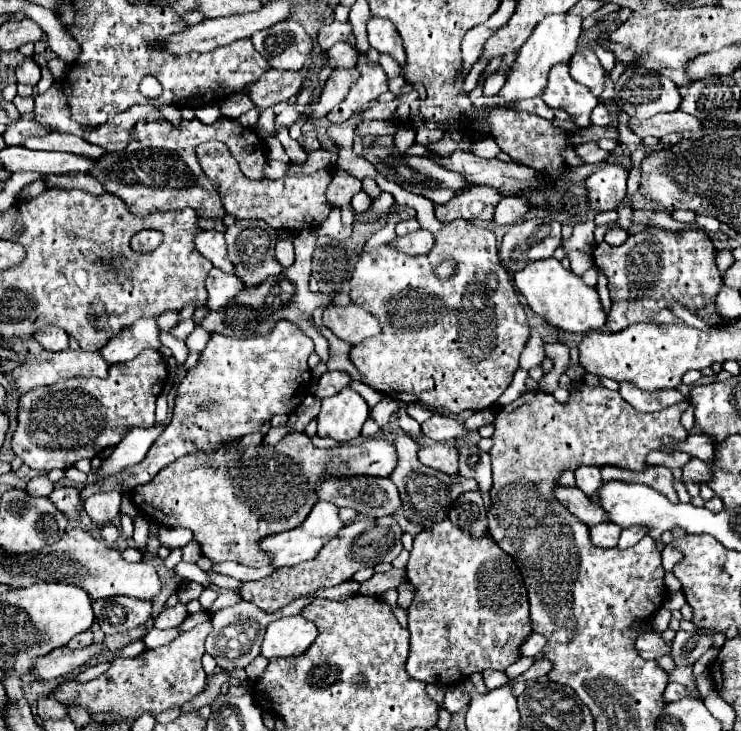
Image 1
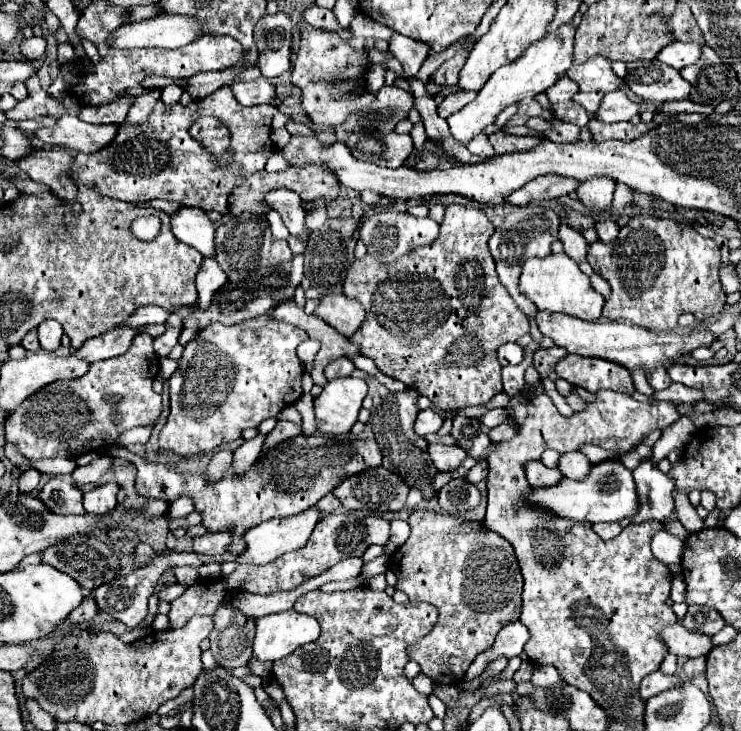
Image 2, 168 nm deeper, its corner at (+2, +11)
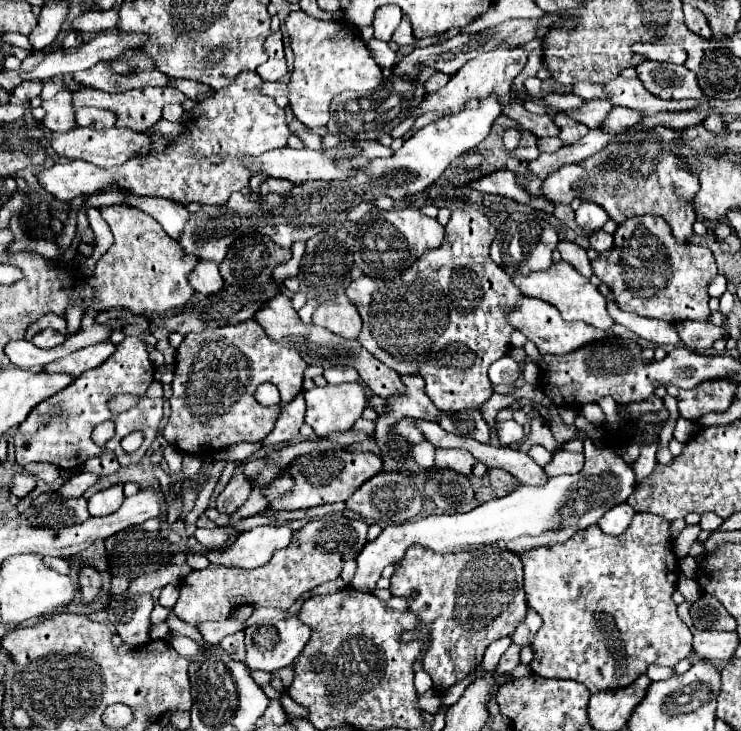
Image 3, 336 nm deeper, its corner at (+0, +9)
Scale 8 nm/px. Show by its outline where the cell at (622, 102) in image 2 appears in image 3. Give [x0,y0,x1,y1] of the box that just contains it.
[569,100,615,128]

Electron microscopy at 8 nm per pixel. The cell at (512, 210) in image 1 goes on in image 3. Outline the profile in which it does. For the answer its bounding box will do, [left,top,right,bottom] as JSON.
[541,126,699,242]

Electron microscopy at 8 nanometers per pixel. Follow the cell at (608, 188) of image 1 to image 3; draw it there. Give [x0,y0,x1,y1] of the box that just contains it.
[575,200,609,232]

